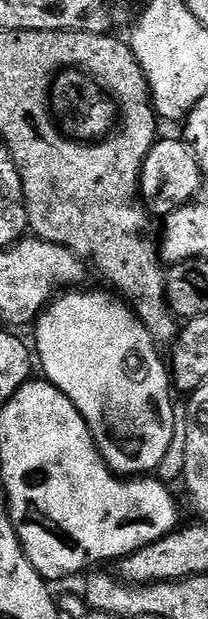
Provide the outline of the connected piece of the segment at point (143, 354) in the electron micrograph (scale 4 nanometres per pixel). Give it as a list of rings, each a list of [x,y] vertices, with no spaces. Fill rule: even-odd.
[[[66,290],[57,298],[50,301],[42,309],[36,323],[33,325],[34,344],[36,349],[36,360],[42,363],[41,375],[51,384],[55,384],[60,391],[74,403],[76,410],[84,418],[88,430],[94,439],[94,445],[98,447],[98,453],[101,454],[106,465],[110,467],[111,472],[123,478],[142,478],[147,474],[154,474],[158,467],[166,460],[166,455],[170,452],[170,447],[174,444],[174,400],[170,397],[172,393],[172,377],[168,371],[167,365],[158,357],[160,352],[159,345],[155,344],[154,339],[148,334],[148,330],[143,326],[135,316],[133,308],[129,303],[123,302],[117,295],[106,292],[82,292],[86,290]]]

